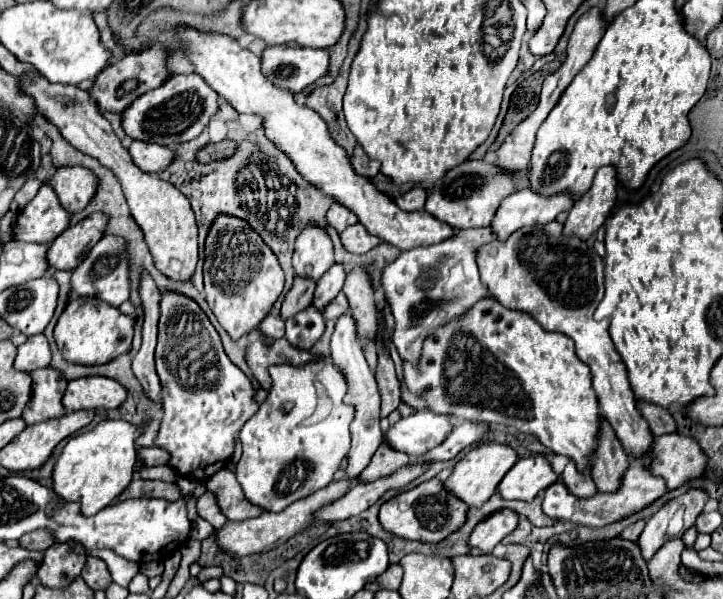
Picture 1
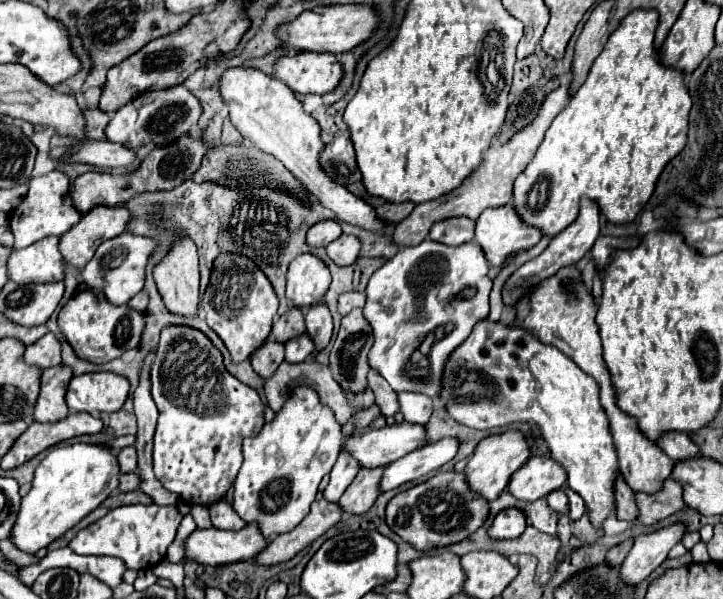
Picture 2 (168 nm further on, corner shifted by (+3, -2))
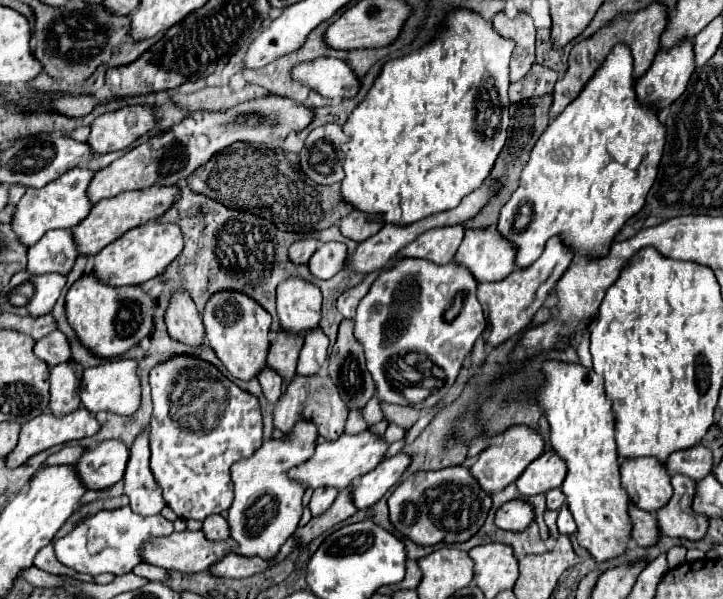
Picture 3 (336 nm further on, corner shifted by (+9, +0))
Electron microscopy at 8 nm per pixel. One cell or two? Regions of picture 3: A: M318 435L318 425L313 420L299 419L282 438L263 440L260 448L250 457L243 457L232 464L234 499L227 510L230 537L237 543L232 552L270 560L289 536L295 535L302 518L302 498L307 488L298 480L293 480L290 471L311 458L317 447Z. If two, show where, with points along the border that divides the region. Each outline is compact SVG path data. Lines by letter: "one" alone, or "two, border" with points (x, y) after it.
A: one

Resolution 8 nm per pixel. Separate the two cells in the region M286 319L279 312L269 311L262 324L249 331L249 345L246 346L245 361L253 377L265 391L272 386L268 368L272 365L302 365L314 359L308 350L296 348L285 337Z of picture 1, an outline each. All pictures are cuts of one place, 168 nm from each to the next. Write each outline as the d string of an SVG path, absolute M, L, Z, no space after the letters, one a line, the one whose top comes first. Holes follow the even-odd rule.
M269 311L262 324L258 326L264 336L267 336L267 342L271 343L278 340L286 333L286 319L279 312Z
M258 328L249 331L249 345L246 346L245 361L253 377L265 391L269 391L272 386L271 375L268 368L272 365L294 364L302 365L314 359L314 355L308 350L296 348L287 338L282 336L271 343L267 342L267 336Z

